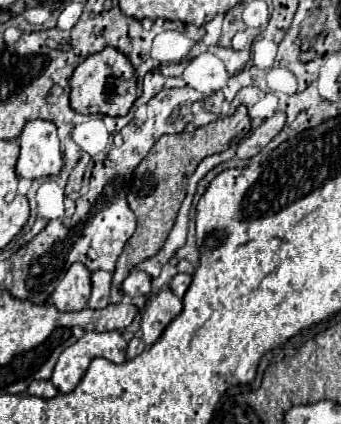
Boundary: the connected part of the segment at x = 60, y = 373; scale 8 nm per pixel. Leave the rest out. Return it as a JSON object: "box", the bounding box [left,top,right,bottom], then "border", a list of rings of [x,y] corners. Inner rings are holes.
{"box":[27,330,127,398],"border":[[[111,330],[111,332],[85,332],[83,338],[79,338],[73,346],[69,346],[67,350],[63,350],[63,354],[59,356],[59,360],[55,364],[55,370],[53,370],[51,380],[33,380],[29,384],[29,390],[27,392],[33,394],[33,396],[41,396],[41,398],[53,398],[59,392],[67,394],[67,392],[71,392],[81,382],[81,378],[87,372],[87,368],[89,368],[89,364],[91,364],[93,358],[103,356],[103,358],[115,362],[115,364],[121,364],[121,362],[127,360],[125,350],[127,350],[127,342],[121,336],[121,332],[117,332],[117,330]]]}

